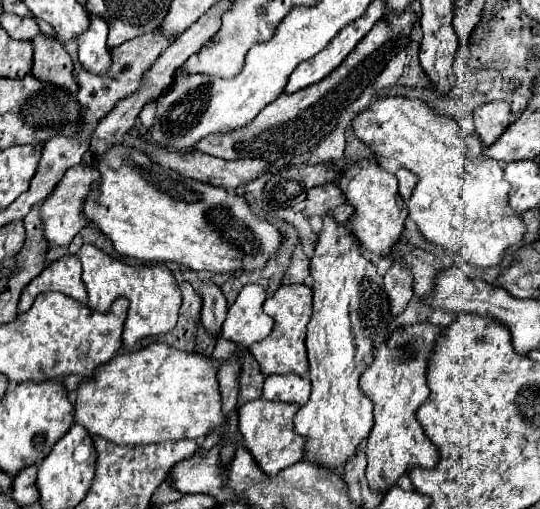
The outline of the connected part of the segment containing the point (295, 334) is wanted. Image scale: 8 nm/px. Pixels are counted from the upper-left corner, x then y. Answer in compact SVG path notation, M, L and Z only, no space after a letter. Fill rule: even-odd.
M282 285L272 297L268 297L264 301L264 313L270 315L274 319L274 329L272 333L250 345L248 351L254 355L254 359L258 361L260 369L264 375L274 375L274 373L298 373L304 375L308 371L308 359L306 359L306 325L310 321L310 305L312 305L312 289L308 285Z

